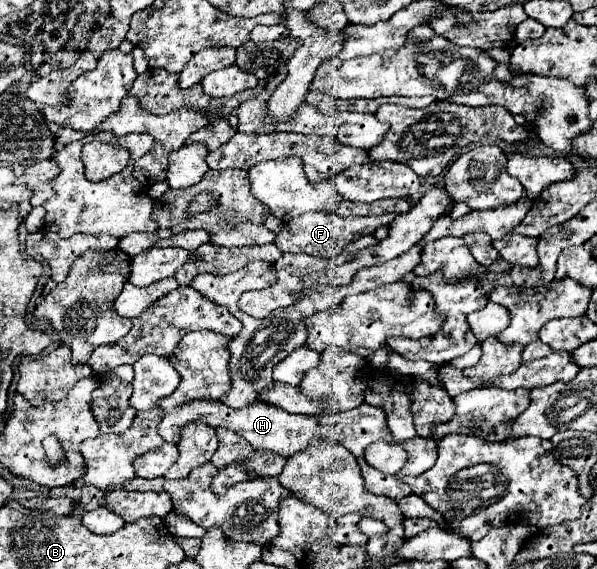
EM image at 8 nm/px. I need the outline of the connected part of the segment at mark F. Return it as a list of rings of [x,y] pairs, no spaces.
[[[312,211],[312,213],[304,213],[300,217],[290,219],[288,223],[284,223],[282,231],[276,235],[274,245],[278,249],[282,249],[282,253],[308,253],[308,255],[316,255],[316,257],[326,257],[326,259],[334,259],[336,255],[342,253],[342,249],[352,243],[354,239],[360,239],[364,235],[374,235],[374,231],[380,225],[390,225],[394,217],[338,217],[326,211]]]

